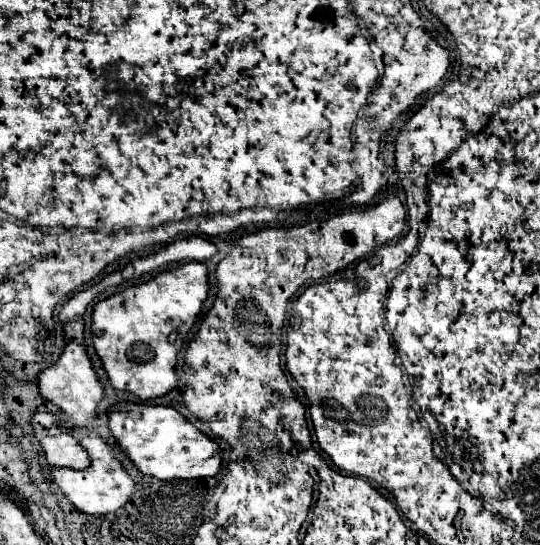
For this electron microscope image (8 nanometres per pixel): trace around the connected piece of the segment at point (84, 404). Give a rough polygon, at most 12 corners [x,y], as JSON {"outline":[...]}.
{"outline":[[76,293],[58,313],[66,347],[38,393],[62,427],[96,417],[104,391],[86,355],[82,315],[96,297]]}

